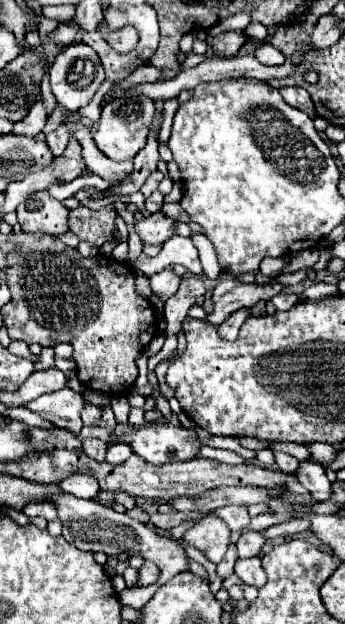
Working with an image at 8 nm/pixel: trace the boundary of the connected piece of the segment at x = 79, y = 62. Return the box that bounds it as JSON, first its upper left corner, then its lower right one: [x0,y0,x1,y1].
[49,43,105,111]

